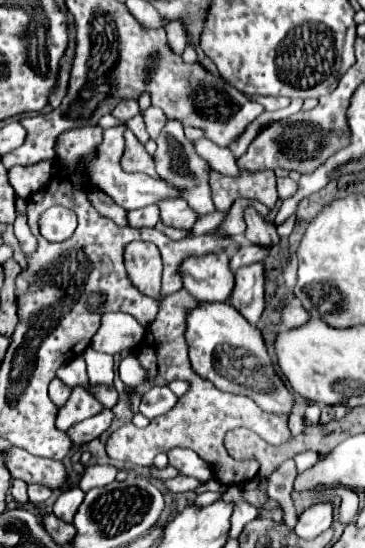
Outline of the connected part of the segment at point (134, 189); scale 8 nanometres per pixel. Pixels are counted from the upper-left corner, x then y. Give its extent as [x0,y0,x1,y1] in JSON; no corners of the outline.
[85,127,179,209]

